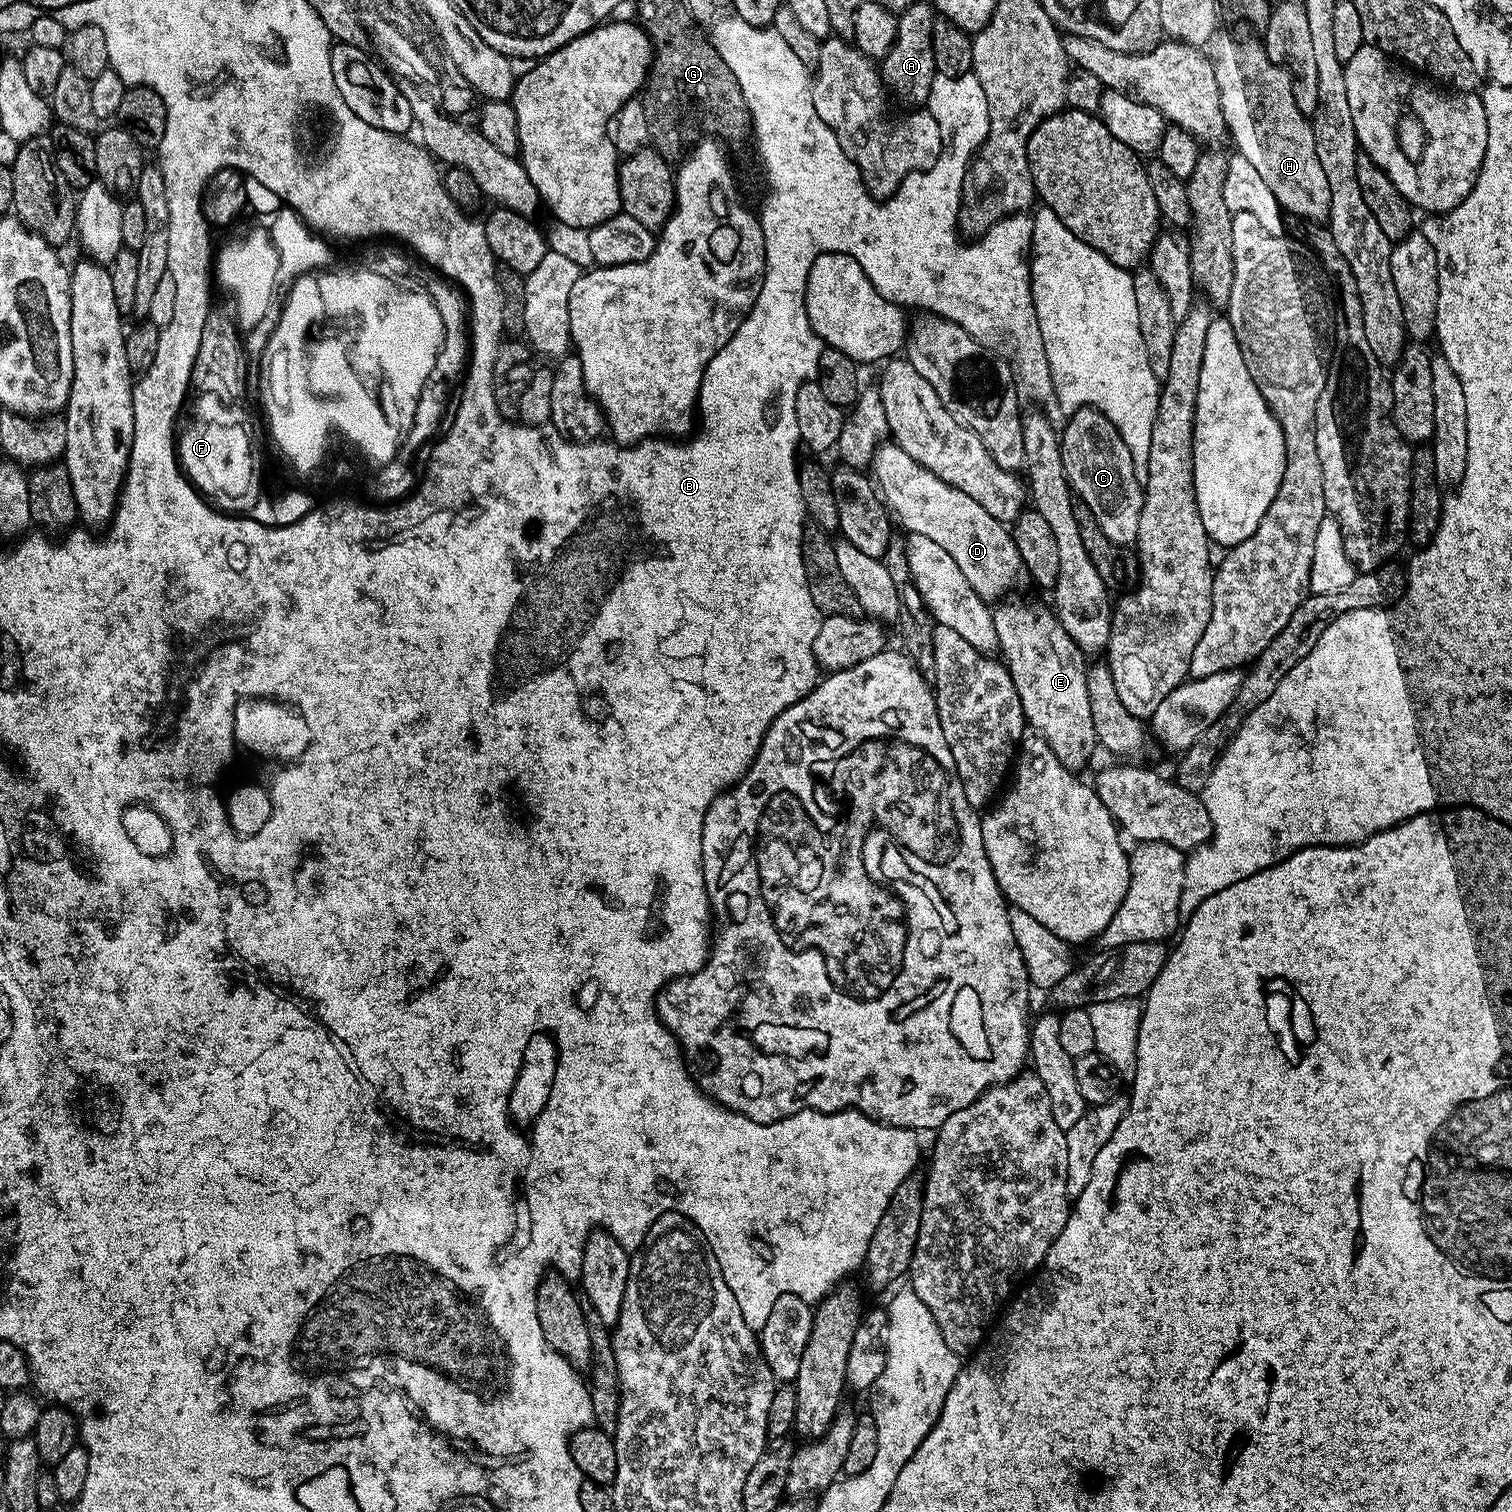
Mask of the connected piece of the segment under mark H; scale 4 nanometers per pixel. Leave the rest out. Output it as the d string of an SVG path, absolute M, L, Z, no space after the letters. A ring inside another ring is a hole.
M1223 32L1211 41L1210 59L1214 78L1218 82L1224 127L1230 133L1230 140L1232 136L1236 143L1235 151L1258 169L1259 176L1264 179L1266 186L1270 186L1270 190L1274 190L1274 198L1278 198L1285 213L1301 220L1327 221L1330 210L1330 182L1322 170L1322 162L1318 162L1311 119L1304 116L1302 110L1298 110L1298 102L1294 102L1292 76L1286 68L1270 62L1263 43L1255 35L1231 36L1230 33Z

